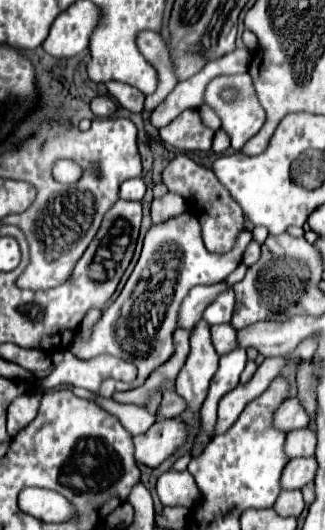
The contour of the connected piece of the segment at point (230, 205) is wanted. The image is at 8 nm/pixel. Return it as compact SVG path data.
M178 154L162 172L162 182L166 182L168 190L182 194L186 198L190 212L202 224L202 238L210 252L228 252L234 246L234 240L240 230L244 230L244 214L234 198L230 198L228 190L218 182L212 170L196 164L186 154Z

